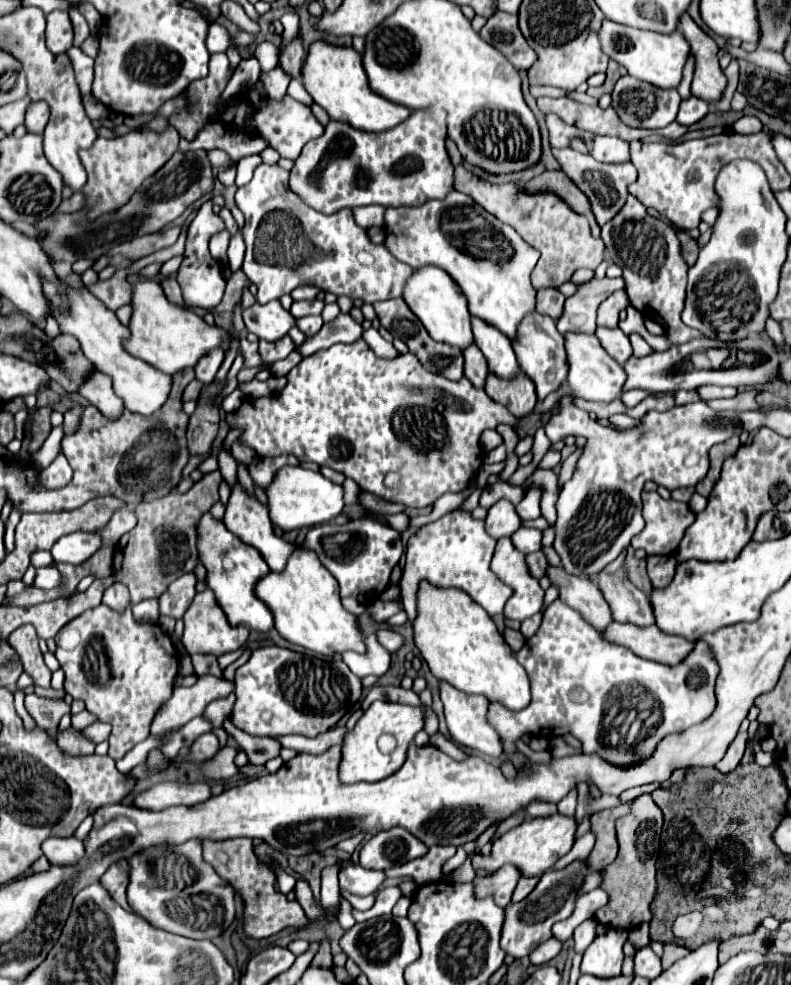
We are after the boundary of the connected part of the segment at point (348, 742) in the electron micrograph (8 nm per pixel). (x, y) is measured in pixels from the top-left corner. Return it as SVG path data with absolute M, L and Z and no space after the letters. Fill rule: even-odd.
M390 701L374 703L356 723L352 731L344 737L342 761L340 761L340 779L342 783L360 783L360 781L382 781L402 767L406 761L406 751L412 745L418 731L424 729L426 713L424 707L410 707ZM382 733L392 733L396 737L396 749L392 753L382 753L378 739Z

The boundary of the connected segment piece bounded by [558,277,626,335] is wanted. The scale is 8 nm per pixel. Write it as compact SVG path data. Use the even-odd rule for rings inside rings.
M622 277L618 279L600 279L600 281L590 281L582 283L578 287L578 293L568 297L564 303L564 313L558 319L558 331L564 333L588 333L592 335L596 331L596 315L598 315L598 305L618 289L624 289L626 283Z

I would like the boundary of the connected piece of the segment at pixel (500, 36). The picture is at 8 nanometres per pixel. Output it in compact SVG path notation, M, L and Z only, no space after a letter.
M498 11L482 27L480 37L490 45L498 47L516 69L530 69L530 65L538 59L536 51L522 37L516 15L506 15Z

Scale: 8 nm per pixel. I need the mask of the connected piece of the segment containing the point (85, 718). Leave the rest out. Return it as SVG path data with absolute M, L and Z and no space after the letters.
M82 711L82 713L78 713L78 715L72 715L72 727L74 729L78 729L78 731L82 731L82 729L86 729L88 725L92 725L96 721L96 717L94 715L90 715L88 711Z

